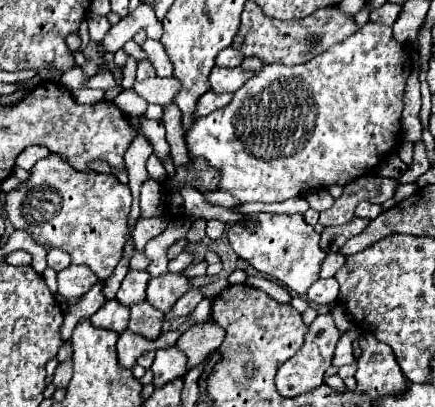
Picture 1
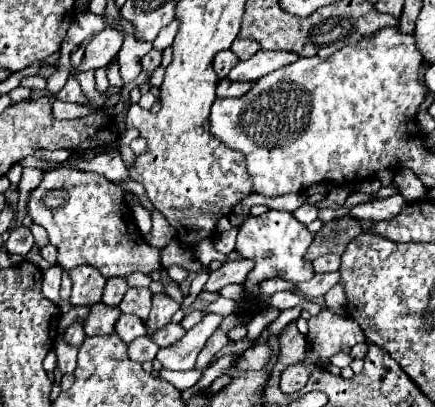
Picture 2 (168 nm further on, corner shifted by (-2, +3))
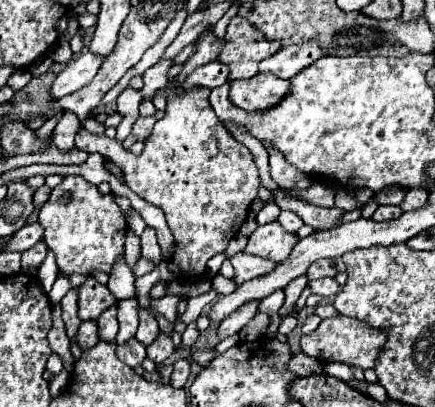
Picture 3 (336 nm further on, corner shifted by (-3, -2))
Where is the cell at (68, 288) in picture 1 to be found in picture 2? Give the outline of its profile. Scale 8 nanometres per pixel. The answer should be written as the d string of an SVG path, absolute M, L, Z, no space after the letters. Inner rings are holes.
M93 266L73 268L73 270L69 270L69 278L73 282L73 290L71 290L71 298L69 298L73 306L101 302L105 278L101 276L101 272L97 272L97 268L93 268Z

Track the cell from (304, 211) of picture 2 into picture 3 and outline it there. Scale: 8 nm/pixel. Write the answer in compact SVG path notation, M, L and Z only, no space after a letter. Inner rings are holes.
M282 211L280 215L278 215L278 223L286 229L286 231L290 231L290 233L296 233L304 223L302 223L302 219L298 217L298 215L294 215L292 211Z

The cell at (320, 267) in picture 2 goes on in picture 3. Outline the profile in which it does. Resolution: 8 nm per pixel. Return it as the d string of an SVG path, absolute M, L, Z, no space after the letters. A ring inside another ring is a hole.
M320 259L310 265L310 269L306 271L306 277L308 281L320 279L320 277L334 277L340 271L340 265L342 265L340 259Z

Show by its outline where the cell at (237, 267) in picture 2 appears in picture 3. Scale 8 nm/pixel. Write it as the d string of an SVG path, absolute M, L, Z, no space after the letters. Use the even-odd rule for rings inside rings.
M236 253L232 259L230 259L236 275L234 275L234 283L240 285L248 279L254 279L254 277L260 277L260 275L266 275L270 273L276 263L270 261L270 259L262 259L262 257L252 257L252 255L246 255L246 253Z

